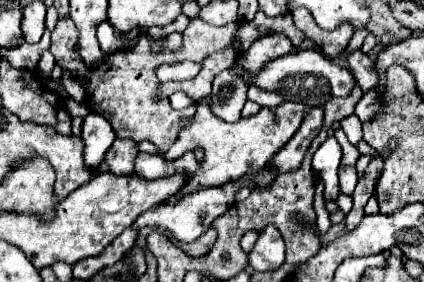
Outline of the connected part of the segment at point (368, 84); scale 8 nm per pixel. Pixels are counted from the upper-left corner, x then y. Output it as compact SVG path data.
M354 50L346 54L348 64L350 64L350 72L356 76L356 80L360 82L362 90L370 90L376 82L378 82L378 74L374 70L372 60L362 52L362 50Z

